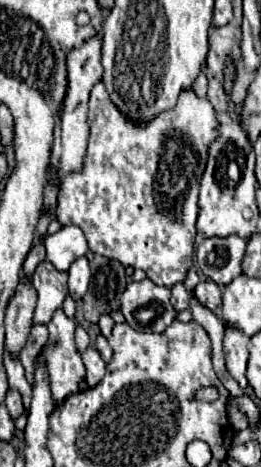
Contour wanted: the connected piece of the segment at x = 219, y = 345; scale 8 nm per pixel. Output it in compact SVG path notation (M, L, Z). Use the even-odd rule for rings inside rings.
M191 298L191 306L189 306L193 320L199 322L205 332L211 338L211 348L213 348L213 368L217 378L225 384L225 388L229 390L231 396L241 396L243 390L239 388L239 384L229 376L227 368L225 368L225 356L223 356L223 334L225 334L225 324L209 310L205 308L197 298Z

